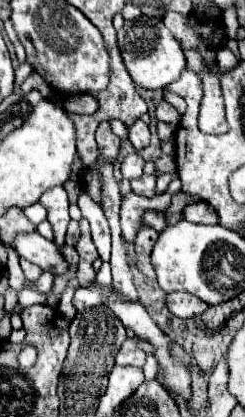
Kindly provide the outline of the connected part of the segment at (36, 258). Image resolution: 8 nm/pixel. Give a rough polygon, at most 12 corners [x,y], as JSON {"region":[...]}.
{"region":[[38,232],[18,234],[16,252],[54,276],[70,264]]}

